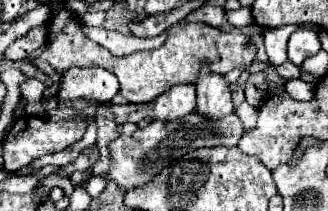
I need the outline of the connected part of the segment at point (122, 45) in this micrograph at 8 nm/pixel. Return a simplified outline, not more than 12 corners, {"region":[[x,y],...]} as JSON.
{"region":[[82,24],[82,32],[114,56],[160,48],[170,28],[142,40]]}

